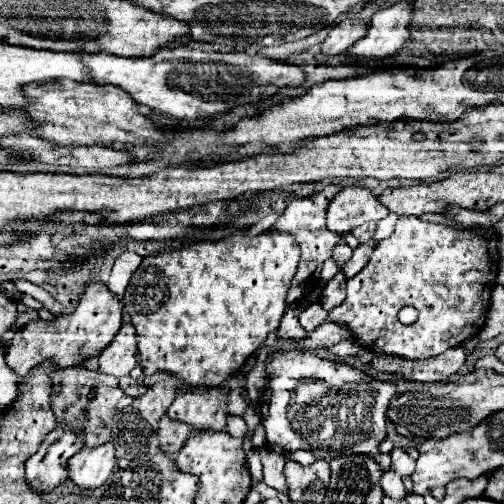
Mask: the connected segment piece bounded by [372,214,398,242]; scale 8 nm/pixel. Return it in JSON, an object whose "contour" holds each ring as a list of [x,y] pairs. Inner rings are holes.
{"contour":[[[388,214],[384,220],[380,220],[380,222],[376,224],[376,232],[374,232],[372,240],[374,240],[374,242],[380,242],[380,240],[388,238],[388,236],[394,232],[394,224],[396,224],[396,220],[398,220],[396,214]]]}

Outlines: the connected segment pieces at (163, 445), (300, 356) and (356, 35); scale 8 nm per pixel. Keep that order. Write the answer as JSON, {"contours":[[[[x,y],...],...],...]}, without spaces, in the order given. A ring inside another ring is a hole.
{"contours":[[[[164,416],[160,420],[158,434],[160,434],[160,450],[164,450],[168,456],[176,456],[176,452],[184,446],[188,436],[192,434],[192,428],[184,422],[174,422],[168,416]]],[[[288,350],[288,352],[282,352],[274,358],[268,360],[268,366],[266,366],[266,372],[268,372],[268,388],[264,390],[262,394],[262,400],[258,402],[260,404],[260,414],[262,414],[262,426],[266,430],[266,442],[272,450],[276,452],[296,452],[296,450],[310,450],[314,452],[314,456],[318,460],[332,460],[340,454],[366,454],[366,456],[372,456],[378,464],[380,464],[380,470],[386,472],[390,468],[390,456],[388,454],[380,454],[378,446],[380,442],[386,440],[386,422],[384,422],[384,414],[388,410],[388,404],[390,400],[396,396],[396,384],[388,384],[388,382],[380,382],[380,380],[372,380],[368,378],[368,374],[364,374],[362,370],[356,370],[348,364],[340,364],[340,362],[330,362],[330,360],[322,360],[318,358],[316,354],[312,352],[298,352],[298,350]]],[[[340,22],[332,26],[328,38],[322,42],[322,54],[336,56],[346,50],[350,50],[360,38],[366,36],[366,24],[364,22]]]]}

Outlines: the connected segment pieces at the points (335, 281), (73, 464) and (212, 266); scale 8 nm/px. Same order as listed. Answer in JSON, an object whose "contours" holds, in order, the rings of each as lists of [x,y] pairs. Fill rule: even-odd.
{"contours":[[[[342,270],[326,284],[326,288],[320,294],[320,304],[324,310],[332,310],[336,306],[340,306],[346,298],[346,278],[342,274]]],[[[104,444],[94,450],[82,448],[72,460],[68,460],[68,480],[84,494],[92,494],[92,490],[100,488],[114,470],[114,444]]],[[[234,232],[222,242],[184,244],[178,250],[146,256],[134,272],[122,304],[136,328],[140,366],[144,374],[168,372],[190,388],[212,388],[236,374],[244,362],[258,352],[268,334],[280,326],[286,310],[286,292],[296,274],[300,246],[290,234],[264,232],[258,236]]]]}

